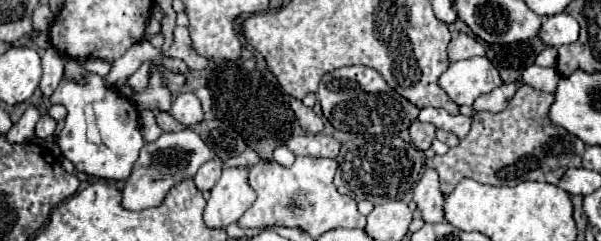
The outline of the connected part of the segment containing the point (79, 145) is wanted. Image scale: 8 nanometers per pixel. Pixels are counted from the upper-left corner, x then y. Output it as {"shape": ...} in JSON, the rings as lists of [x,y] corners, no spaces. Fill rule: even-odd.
{"shape":[[[83,73],[83,83],[77,83],[75,79],[63,79],[55,93],[49,97],[51,105],[65,105],[67,117],[63,123],[63,129],[57,135],[57,145],[61,153],[75,165],[77,171],[95,175],[101,179],[113,179],[123,181],[133,171],[133,165],[139,157],[141,147],[145,145],[143,135],[139,131],[139,113],[131,105],[129,99],[121,97],[115,89],[109,89],[103,81],[103,77],[95,73]],[[91,104],[95,113],[95,127],[99,133],[97,142],[89,141],[89,124],[85,116],[85,106]]]}

